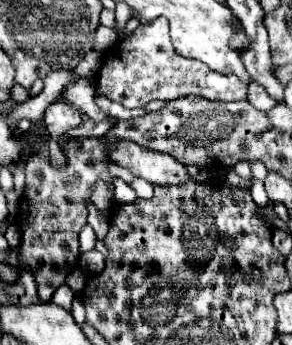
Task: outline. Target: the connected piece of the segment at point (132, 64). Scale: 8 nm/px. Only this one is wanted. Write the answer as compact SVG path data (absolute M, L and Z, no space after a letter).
M156 19L156 23L148 23L148 27L140 25L108 55L108 63L98 77L98 93L126 109L136 109L154 99L172 101L184 95L196 95L210 101L240 101L246 99L248 83L240 83L236 75L216 75L216 71L204 67L204 63L176 55L168 35L168 21Z

